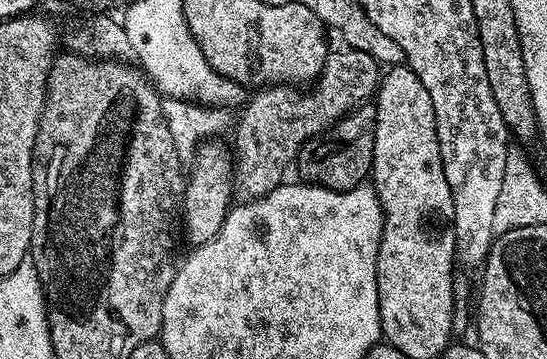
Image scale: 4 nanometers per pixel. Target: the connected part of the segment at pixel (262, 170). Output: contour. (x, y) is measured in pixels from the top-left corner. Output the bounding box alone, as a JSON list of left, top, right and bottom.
[233,47,379,201]

